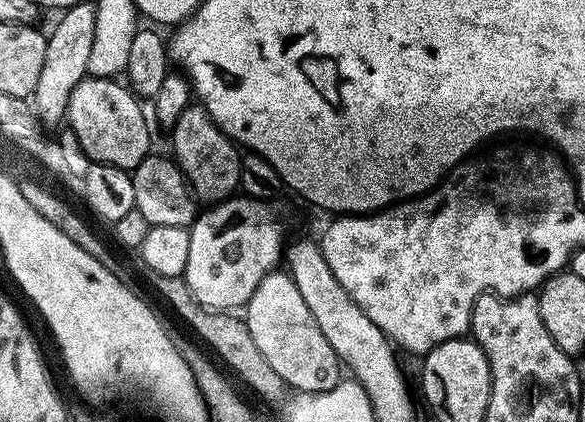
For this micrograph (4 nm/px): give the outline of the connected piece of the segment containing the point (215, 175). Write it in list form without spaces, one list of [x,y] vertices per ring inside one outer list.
[[[191,103],[180,115],[180,119],[176,119],[169,137],[171,143],[174,144],[173,160],[177,161],[179,167],[182,168],[182,174],[186,177],[186,181],[199,202],[225,201],[239,188],[239,146],[235,145],[228,135],[224,135],[220,127],[216,127],[216,123],[202,104]]]

